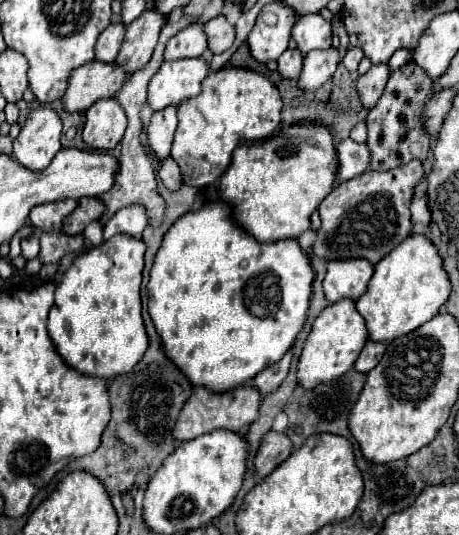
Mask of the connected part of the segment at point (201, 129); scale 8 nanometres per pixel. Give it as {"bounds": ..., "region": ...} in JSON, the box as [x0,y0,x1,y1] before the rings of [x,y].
{"bounds":[171,68,281,188],"region":[[[225,68],[221,72],[209,72],[209,76],[203,80],[201,94],[197,98],[191,98],[183,102],[177,110],[179,116],[179,126],[173,136],[173,146],[171,146],[171,158],[181,166],[183,178],[187,186],[203,188],[211,182],[215,182],[229,166],[231,154],[235,146],[241,140],[259,140],[271,136],[271,132],[277,128],[281,122],[281,96],[279,90],[261,74],[245,70],[245,68]]]}

